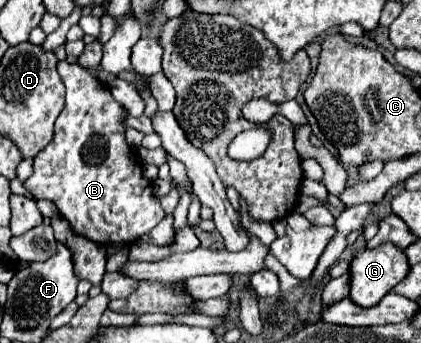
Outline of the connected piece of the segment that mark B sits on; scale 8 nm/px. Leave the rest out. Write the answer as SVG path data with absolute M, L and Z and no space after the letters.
M59 61L57 71L67 89L65 109L55 121L53 141L35 157L35 171L25 181L25 187L35 195L35 199L49 199L57 205L59 213L71 223L77 235L83 235L100 244L131 243L141 235L149 233L161 219L163 209L153 195L153 185L141 173L141 165L133 159L133 149L125 141L125 125L121 123L127 117L127 109L113 99L109 85L95 79L87 69L77 63Z

